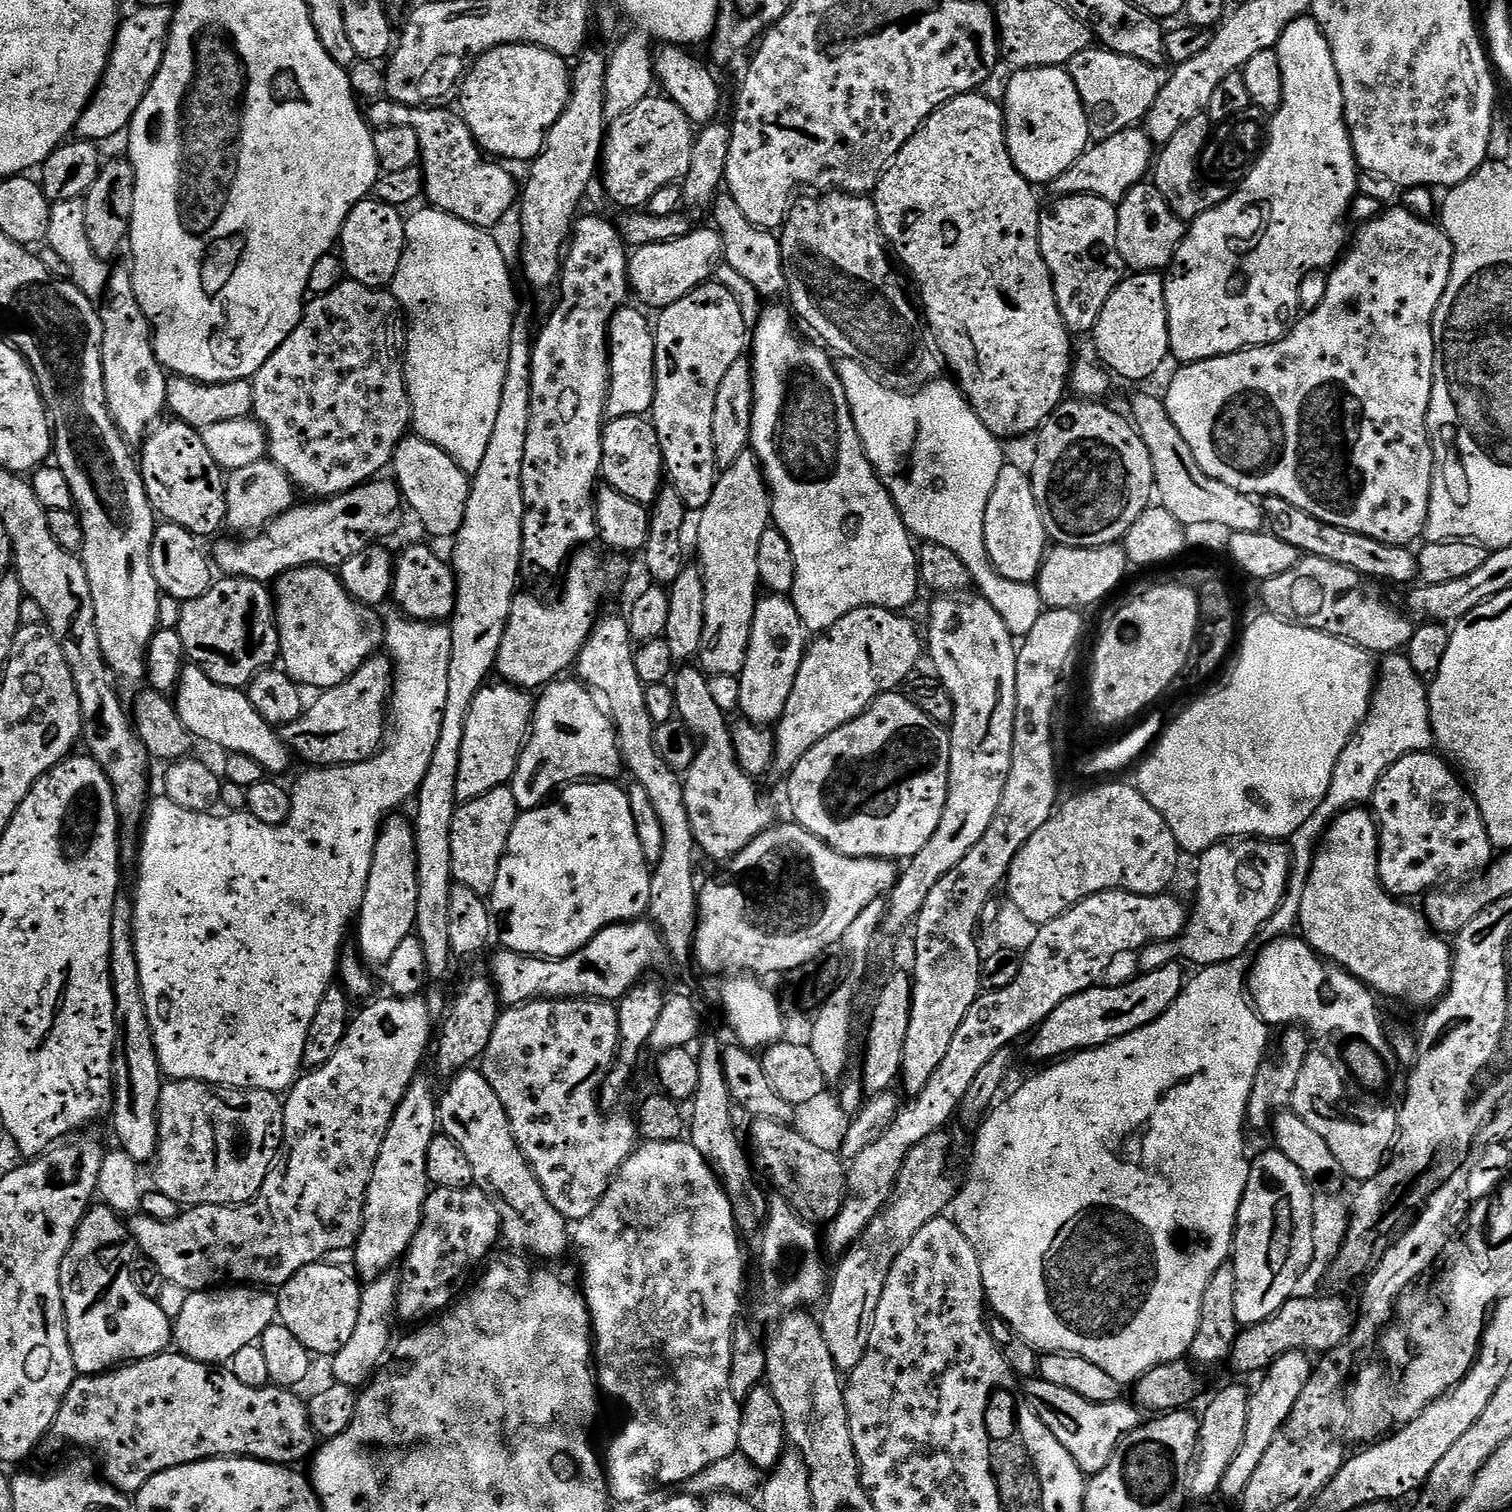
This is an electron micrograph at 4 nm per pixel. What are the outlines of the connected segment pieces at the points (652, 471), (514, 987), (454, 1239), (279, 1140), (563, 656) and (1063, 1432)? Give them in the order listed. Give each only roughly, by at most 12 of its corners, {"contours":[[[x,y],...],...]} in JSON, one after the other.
{"contours":[[[611,418],[602,480],[634,502],[656,503],[666,480],[656,427]],[[655,924],[604,928],[560,960],[500,950],[505,1005],[619,1002],[665,955]],[[433,1187],[398,1272],[399,1319],[424,1322],[501,1243],[482,1189]],[[168,1080],[156,1188],[246,1204],[284,1146],[275,1092]],[[577,551],[560,600],[517,594],[495,666],[540,690],[575,665],[618,561]],[[1029,1379],[1038,1418],[1088,1478],[1142,1423],[1123,1399],[1095,1404]]]}

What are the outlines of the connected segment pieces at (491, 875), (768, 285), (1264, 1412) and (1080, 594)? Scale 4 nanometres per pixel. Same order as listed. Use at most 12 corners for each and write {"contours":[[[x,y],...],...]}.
{"contours":[[[508,786],[457,807],[452,879],[482,897],[521,811]],[[727,190],[710,208],[723,263],[761,297],[783,293],[779,235],[754,227]],[[1287,1352],[1251,1393],[1246,1438],[1219,1491],[1244,1495],[1314,1364]],[[1123,543],[1061,544],[1034,583],[1045,609],[1088,610],[1130,571]]]}

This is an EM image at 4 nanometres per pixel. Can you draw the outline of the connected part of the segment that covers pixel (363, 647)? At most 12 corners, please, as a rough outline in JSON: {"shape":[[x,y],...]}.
{"shape":[[331,568],[275,581],[279,659],[305,689],[346,682],[382,620]]}

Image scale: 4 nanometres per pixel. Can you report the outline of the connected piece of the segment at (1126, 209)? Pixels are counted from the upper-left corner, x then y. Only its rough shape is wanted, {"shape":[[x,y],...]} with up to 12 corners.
{"shape":[[1155,183],[1120,201],[1118,250],[1136,272],[1164,270],[1184,241]]}

